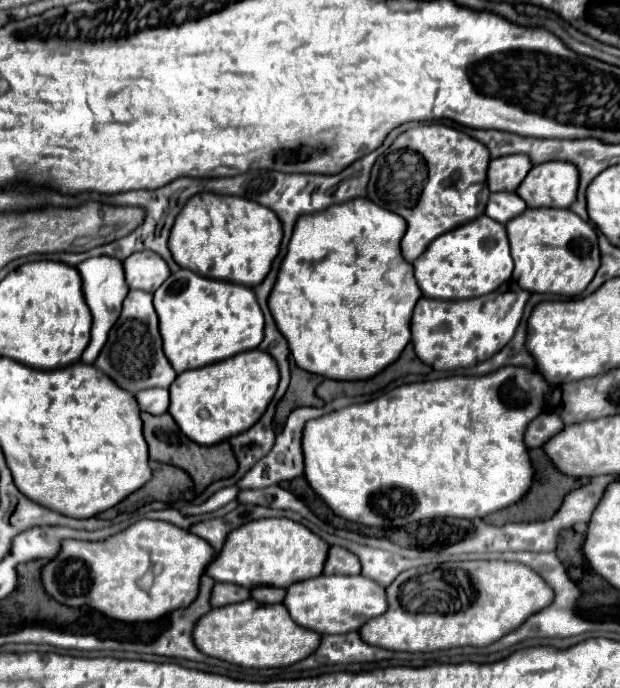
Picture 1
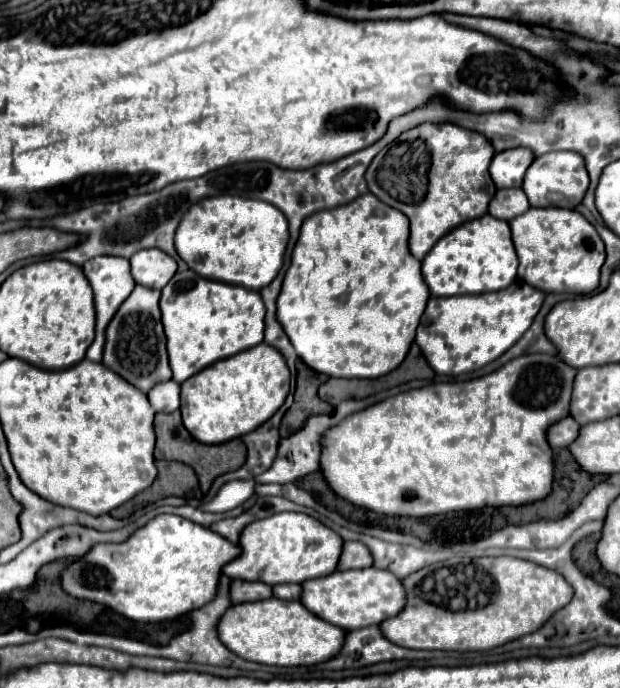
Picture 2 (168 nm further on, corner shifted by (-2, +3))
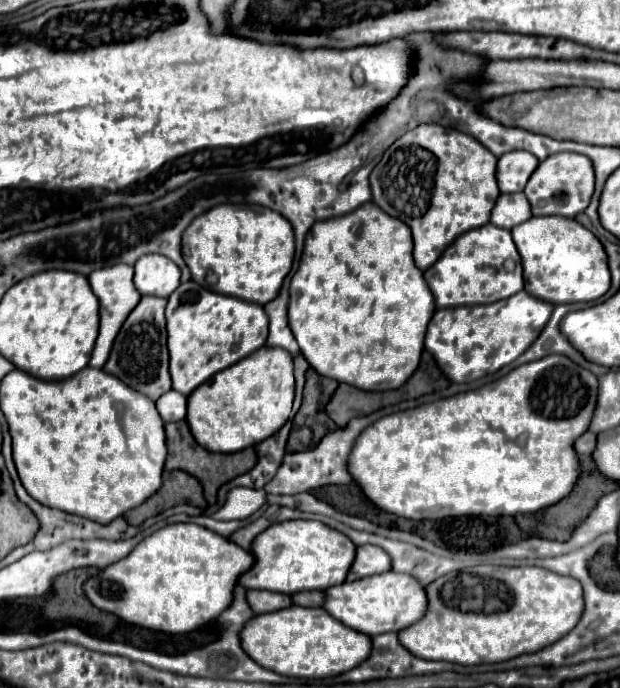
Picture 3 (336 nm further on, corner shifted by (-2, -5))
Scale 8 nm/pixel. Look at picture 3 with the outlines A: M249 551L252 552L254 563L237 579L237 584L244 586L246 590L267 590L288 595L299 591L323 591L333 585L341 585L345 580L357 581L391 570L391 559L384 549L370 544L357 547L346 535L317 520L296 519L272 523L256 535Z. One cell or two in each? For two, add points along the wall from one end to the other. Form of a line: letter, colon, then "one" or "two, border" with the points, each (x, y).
A: two, border (357, 547), (353, 560), (347, 570), (346, 579)

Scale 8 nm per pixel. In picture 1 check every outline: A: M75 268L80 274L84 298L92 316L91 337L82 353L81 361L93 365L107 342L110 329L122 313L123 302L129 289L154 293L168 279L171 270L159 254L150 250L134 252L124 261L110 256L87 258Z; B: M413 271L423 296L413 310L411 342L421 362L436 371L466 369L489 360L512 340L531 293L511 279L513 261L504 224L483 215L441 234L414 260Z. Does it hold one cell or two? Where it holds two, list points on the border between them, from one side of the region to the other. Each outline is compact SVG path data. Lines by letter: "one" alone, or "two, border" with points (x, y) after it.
A: two, border (123, 261), (124, 280), (129, 288)
B: two, border (510, 278), (493, 291), (477, 297), (448, 300), (423, 296)

